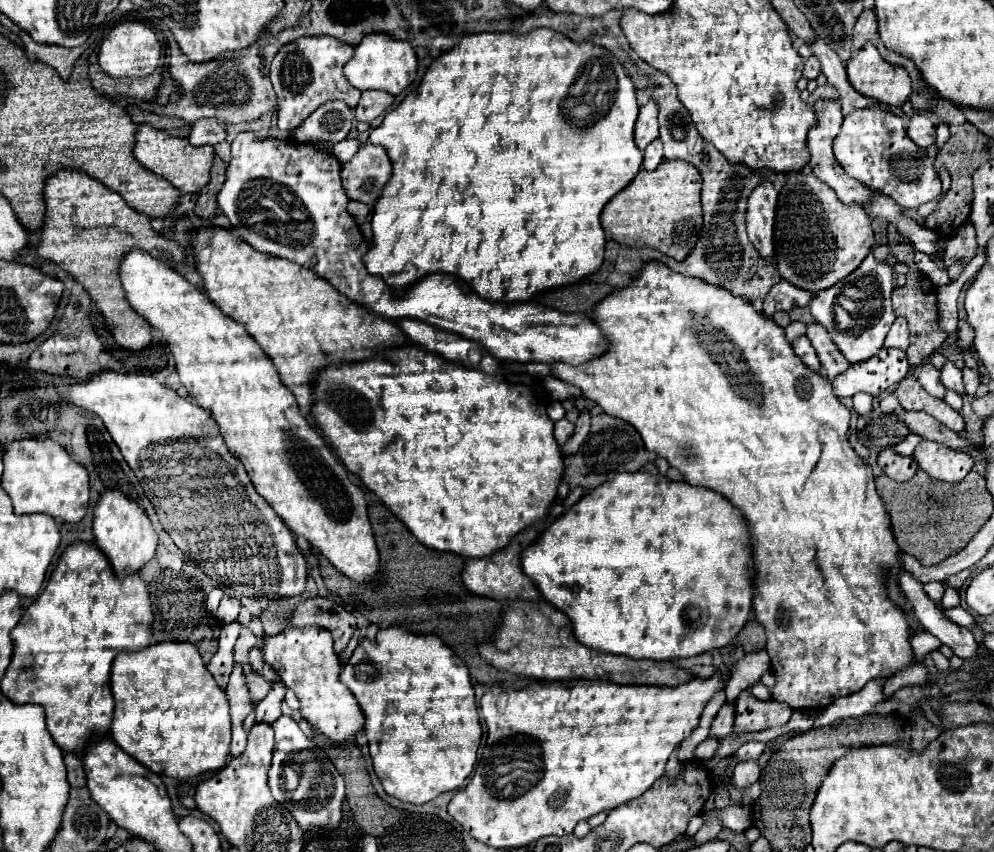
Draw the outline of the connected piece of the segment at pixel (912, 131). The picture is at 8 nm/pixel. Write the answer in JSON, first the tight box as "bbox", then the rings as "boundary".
{"bbox":[906,115,936,149],"boundary":[[[914,115],[908,121],[906,131],[908,131],[910,139],[922,149],[932,145],[934,139],[936,139],[936,123],[930,117],[926,117],[926,115]]]}

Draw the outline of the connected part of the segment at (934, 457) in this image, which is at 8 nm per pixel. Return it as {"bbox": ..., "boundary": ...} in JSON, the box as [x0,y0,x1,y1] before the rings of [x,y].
{"bbox":[914,439,974,483],"boundary":[[[924,439],[916,447],[914,459],[918,461],[920,469],[924,469],[932,479],[950,481],[950,483],[962,481],[974,465],[974,459],[970,455],[954,451],[946,445],[940,445],[940,443],[928,441],[928,439]]]}

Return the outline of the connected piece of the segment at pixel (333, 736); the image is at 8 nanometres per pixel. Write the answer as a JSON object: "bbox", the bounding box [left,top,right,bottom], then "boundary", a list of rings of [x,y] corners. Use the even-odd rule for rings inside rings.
{"bbox":[262,627,364,743],"boundary":[[[286,627],[276,635],[262,637],[262,657],[278,673],[280,681],[292,689],[300,701],[302,717],[326,735],[332,743],[352,741],[364,727],[364,715],[346,685],[338,679],[342,673],[340,657],[334,653],[334,641],[326,629]]]}

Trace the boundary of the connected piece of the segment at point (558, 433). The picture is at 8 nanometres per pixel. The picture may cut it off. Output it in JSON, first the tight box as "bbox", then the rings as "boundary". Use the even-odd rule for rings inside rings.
{"bbox":[554,419,574,445],"boundary":[[[560,419],[554,423],[554,437],[558,445],[564,445],[572,433],[574,433],[574,423],[568,423],[566,419]]]}

